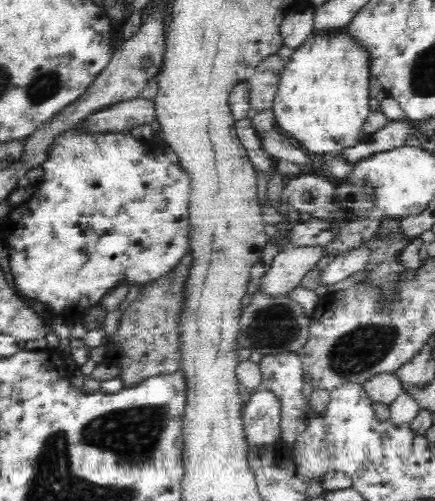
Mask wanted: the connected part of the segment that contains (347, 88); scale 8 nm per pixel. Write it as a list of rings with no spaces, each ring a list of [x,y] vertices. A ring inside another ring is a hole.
[[[347,28],[336,30],[334,34],[312,32],[288,58],[286,66],[280,72],[278,90],[273,100],[273,113],[280,132],[300,142],[314,154],[326,152],[340,153],[362,142],[362,126],[372,110],[370,107],[370,62],[365,48],[359,46],[353,36],[347,34]]]

